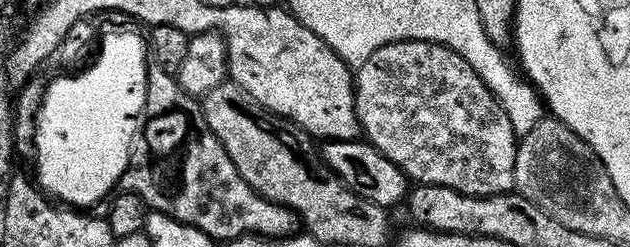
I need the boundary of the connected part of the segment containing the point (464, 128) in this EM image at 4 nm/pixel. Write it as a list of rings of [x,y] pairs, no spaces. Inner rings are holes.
[[[433,41],[386,43],[358,66],[354,73],[356,114],[368,144],[408,176],[409,182],[454,187],[466,195],[485,197],[507,193],[515,186],[514,159],[518,135],[482,79],[450,47]]]

